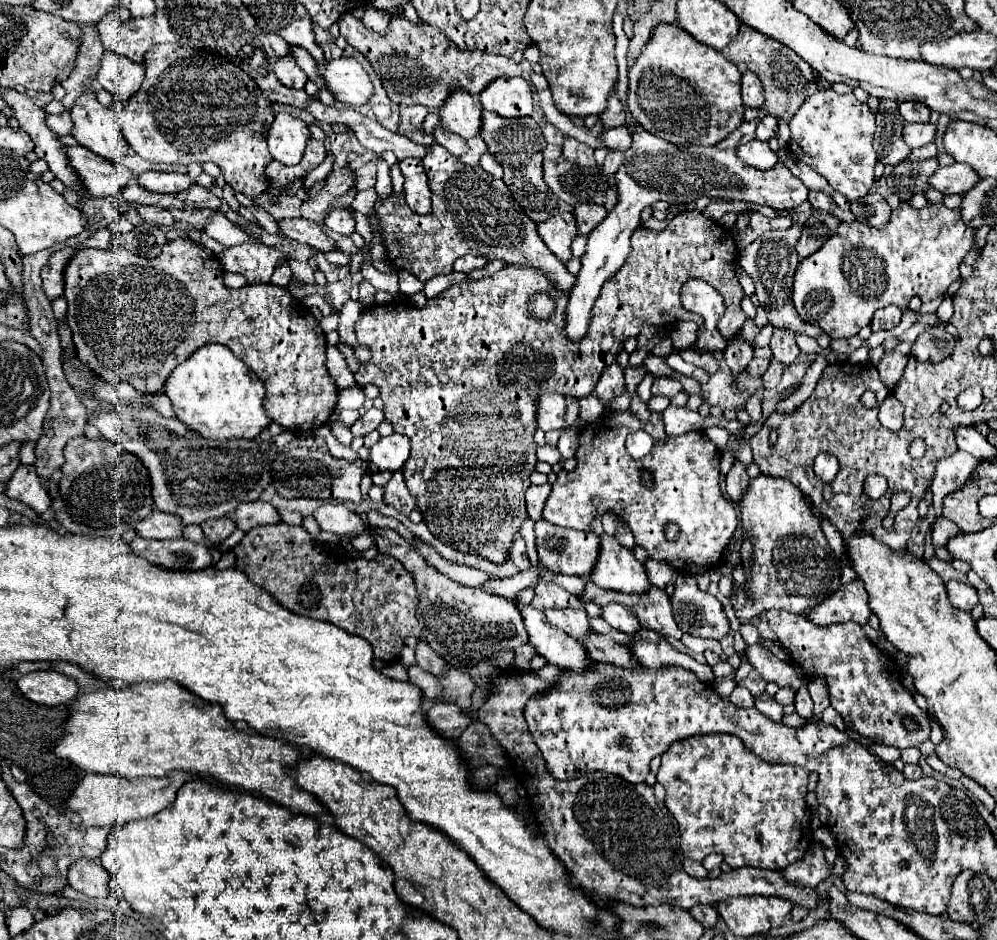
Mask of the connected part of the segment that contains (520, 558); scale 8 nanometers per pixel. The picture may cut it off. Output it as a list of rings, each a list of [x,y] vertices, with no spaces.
[[[515,534],[515,540],[511,544],[511,550],[509,550],[509,560],[519,568],[519,570],[527,570],[531,564],[529,564],[529,558],[527,558],[527,548],[525,548],[525,540],[521,538],[521,534]]]

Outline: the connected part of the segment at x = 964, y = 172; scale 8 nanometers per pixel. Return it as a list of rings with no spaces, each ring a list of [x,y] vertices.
[[[951,164],[947,168],[937,168],[929,180],[929,186],[939,190],[941,194],[963,194],[971,190],[979,182],[975,170],[967,164]]]

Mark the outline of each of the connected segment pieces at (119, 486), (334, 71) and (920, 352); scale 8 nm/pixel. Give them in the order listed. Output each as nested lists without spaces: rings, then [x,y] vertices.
[[[77,436],[69,440],[63,448],[65,464],[61,466],[61,480],[59,480],[59,494],[65,502],[67,514],[87,528],[109,528],[109,526],[131,526],[135,520],[143,520],[153,510],[153,498],[151,498],[151,484],[145,466],[139,458],[133,454],[123,452],[121,446],[115,442],[101,438],[101,440],[89,440],[85,436]]]
[[[355,58],[317,62],[317,74],[321,76],[325,90],[331,92],[339,102],[361,106],[373,96],[371,80]]]
[[[945,328],[925,330],[913,344],[913,356],[919,362],[941,362],[955,348],[953,336]]]

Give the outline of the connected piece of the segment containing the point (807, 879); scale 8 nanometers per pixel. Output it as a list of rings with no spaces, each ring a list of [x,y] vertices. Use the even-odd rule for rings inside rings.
[[[813,846],[813,850],[807,850],[803,860],[787,866],[783,870],[783,874],[789,882],[797,882],[797,884],[805,884],[805,886],[817,886],[819,882],[823,882],[829,876],[829,866],[825,862],[823,848]]]

